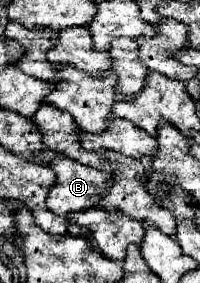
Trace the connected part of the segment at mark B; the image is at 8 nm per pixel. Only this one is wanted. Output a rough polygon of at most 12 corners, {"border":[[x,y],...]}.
{"border":[[65,156],[47,208],[57,216],[99,206],[109,172]]}

